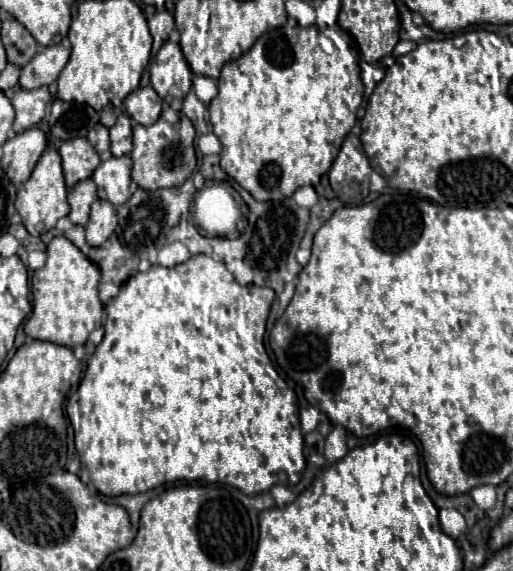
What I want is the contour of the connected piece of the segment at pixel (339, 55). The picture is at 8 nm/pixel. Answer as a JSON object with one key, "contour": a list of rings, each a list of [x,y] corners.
{"contour":[[[283,25],[283,27],[273,29],[273,31],[265,33],[263,37],[259,37],[257,43],[247,53],[243,53],[239,59],[229,61],[221,69],[221,77],[217,79],[219,93],[209,103],[209,119],[211,119],[211,125],[213,125],[213,133],[217,135],[217,139],[223,145],[223,151],[221,151],[221,169],[229,177],[233,177],[243,189],[247,189],[257,201],[285,199],[285,197],[291,197],[297,187],[319,185],[321,175],[325,175],[331,169],[331,165],[333,165],[333,161],[335,161],[335,157],[337,157],[337,153],[341,149],[343,139],[347,137],[347,133],[353,129],[353,125],[357,121],[357,111],[359,111],[359,105],[363,101],[363,81],[361,81],[361,75],[359,75],[361,73],[359,52],[357,51],[355,41],[347,33],[343,34],[342,29],[337,26],[319,29],[315,25],[309,25],[309,27]]]}

